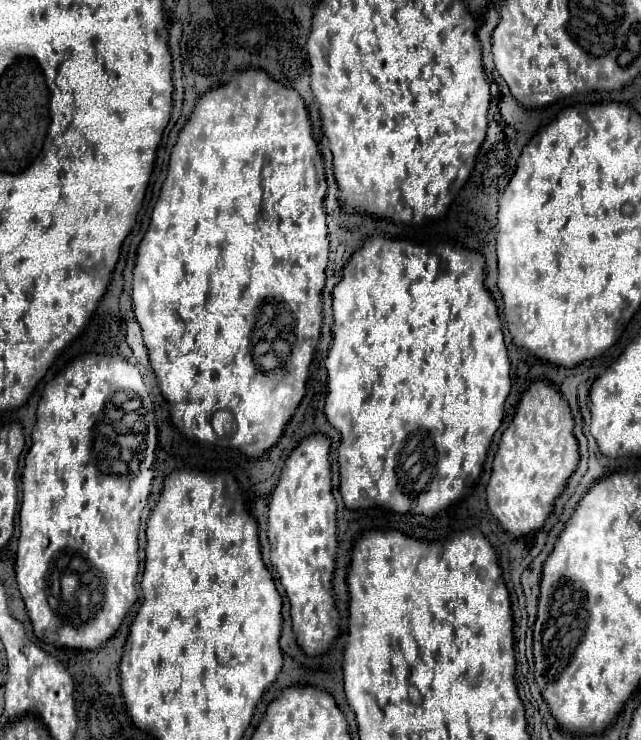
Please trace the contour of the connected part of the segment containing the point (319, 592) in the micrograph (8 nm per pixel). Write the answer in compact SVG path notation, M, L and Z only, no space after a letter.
M321 433L305 437L285 459L279 483L269 499L269 543L271 563L275 565L281 585L291 601L291 621L297 643L307 655L329 649L339 631L339 613L335 609L331 579L337 551L337 519L331 483L329 439Z

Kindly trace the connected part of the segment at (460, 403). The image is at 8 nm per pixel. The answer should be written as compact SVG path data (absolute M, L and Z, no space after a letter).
M373 235L373 237L367 237L365 243L353 253L353 257L349 259L349 263L343 267L343 279L337 283L337 287L333 289L333 343L329 347L329 355L327 355L327 373L329 373L329 379L327 379L327 389L329 389L329 395L327 395L327 403L325 403L325 413L331 421L333 427L337 427L341 431L341 445L339 445L339 469L341 469L341 495L343 495L343 501L349 509L367 509L367 507L373 507L373 505L383 505L395 513L419 513L419 515L427 515L427 517L433 517L437 515L441 509L449 507L449 503L453 503L455 499L463 497L467 493L467 489L477 481L477 477L481 475L481 469L483 469L483 461L487 457L487 449L489 449L489 443L495 435L495 431L501 427L501 419L503 419L503 405L505 405L505 399L511 391L511 377L509 377L509 357L507 357L507 347L503 343L503 331L501 331L501 323L499 323L499 317L497 317L497 305L495 301L491 299L487 287L485 287L485 257L477 251L471 251L471 249L465 249L465 247L457 247L457 245L449 245L449 243L437 243L433 247L427 247L427 245L417 245L413 241L407 241L407 239L389 239L389 237L381 237L381 235Z

